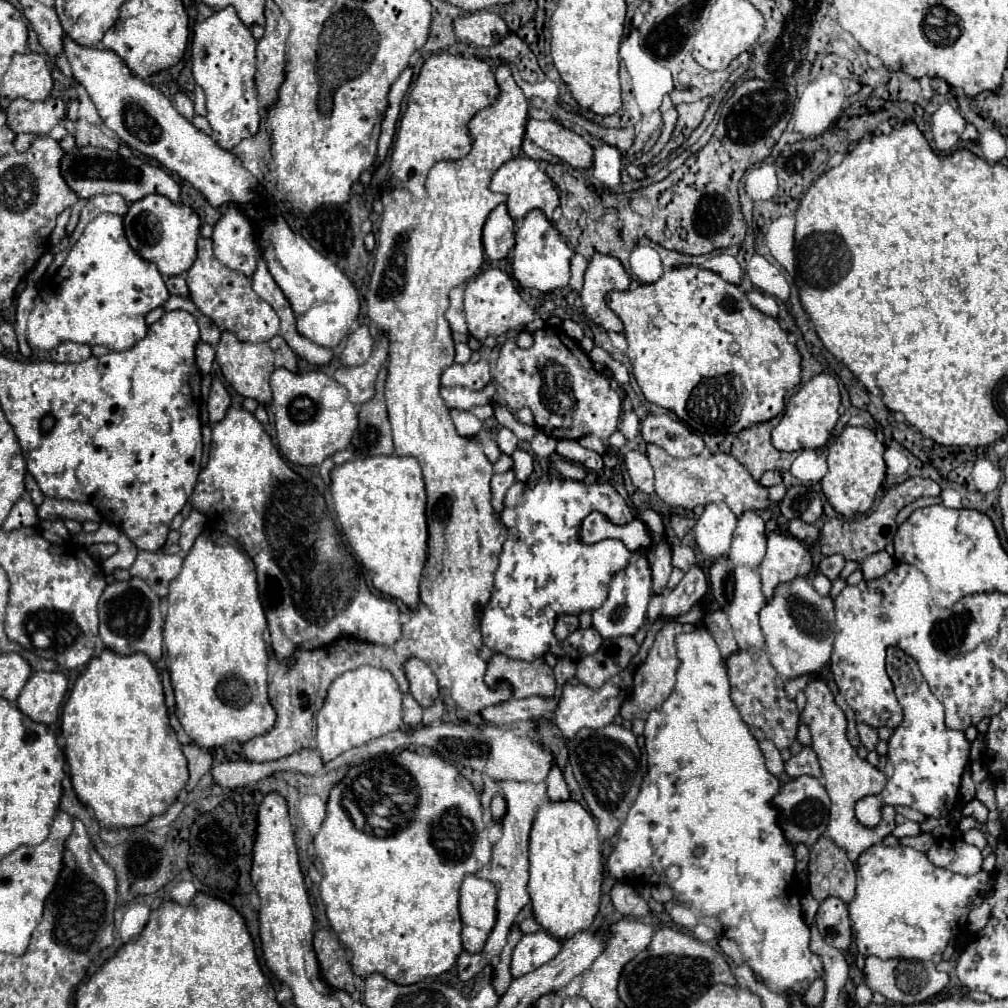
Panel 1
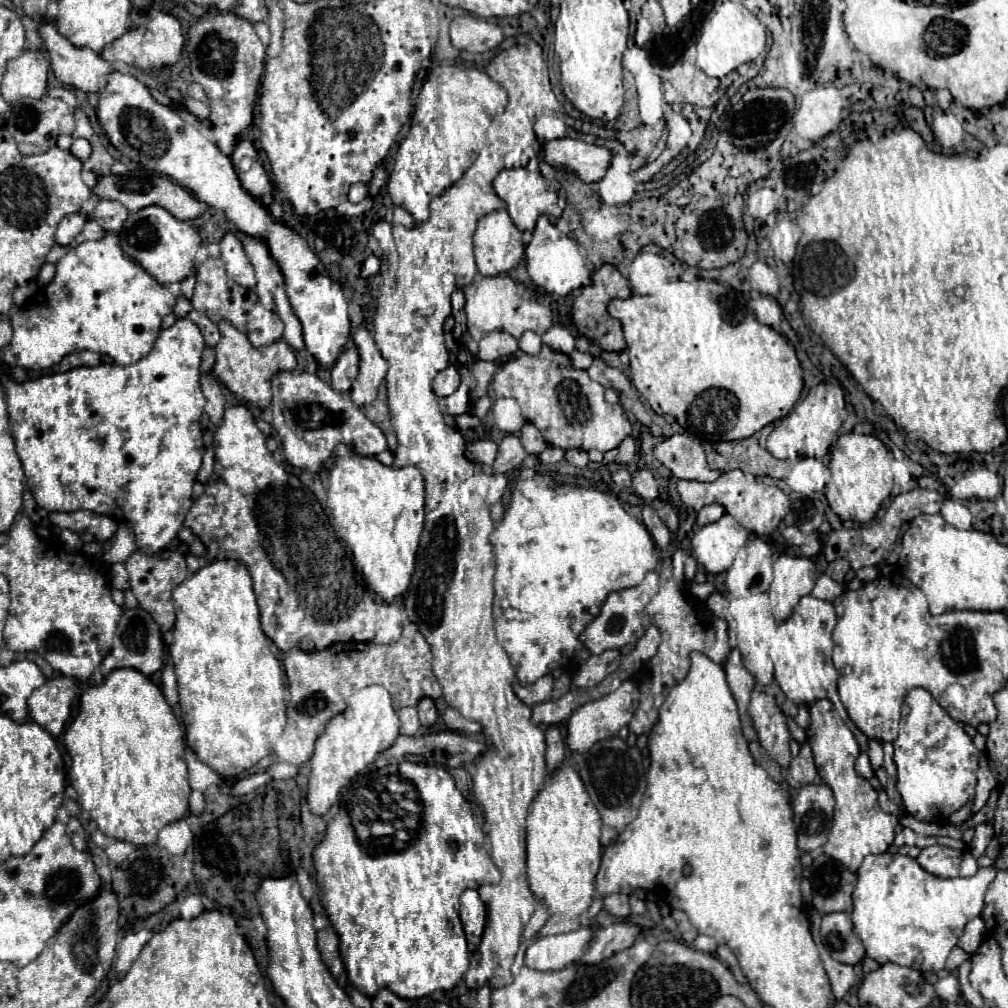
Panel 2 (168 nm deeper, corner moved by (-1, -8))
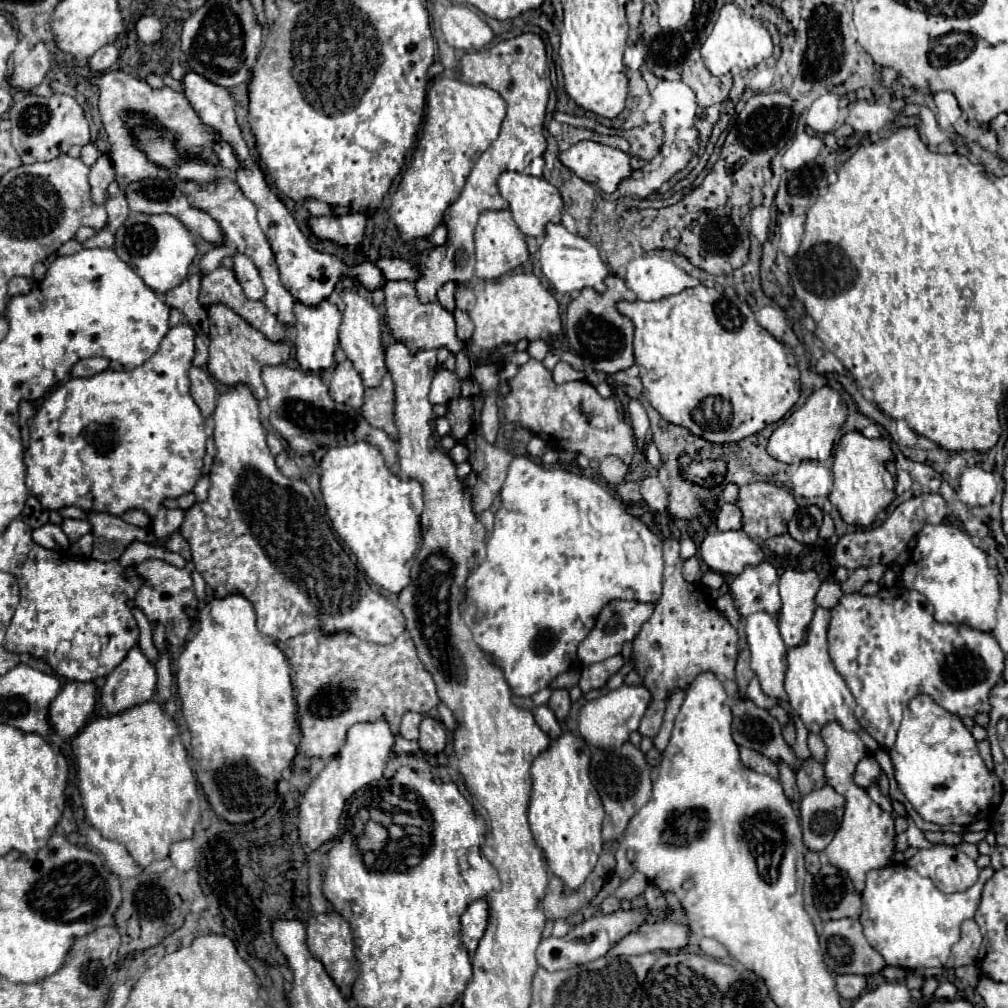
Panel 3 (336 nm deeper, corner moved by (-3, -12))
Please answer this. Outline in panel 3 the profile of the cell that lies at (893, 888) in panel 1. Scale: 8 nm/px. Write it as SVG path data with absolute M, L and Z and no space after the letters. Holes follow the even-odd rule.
M888 864L878 870L870 870L866 876L866 888L862 892L862 914L860 924L868 944L882 954L888 966L898 968L936 968L944 966L950 948L960 938L960 924L974 918L980 904L982 886L992 878L994 870L988 866L980 870L978 882L962 892L944 894L930 878L920 876L906 864Z

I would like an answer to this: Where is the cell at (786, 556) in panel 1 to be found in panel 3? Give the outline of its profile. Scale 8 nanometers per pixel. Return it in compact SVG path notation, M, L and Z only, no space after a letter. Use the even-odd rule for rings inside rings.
M786 570L780 576L782 608L778 610L778 628L786 646L796 646L804 638L806 624L812 620L816 602L814 596L820 588L820 578L814 570Z

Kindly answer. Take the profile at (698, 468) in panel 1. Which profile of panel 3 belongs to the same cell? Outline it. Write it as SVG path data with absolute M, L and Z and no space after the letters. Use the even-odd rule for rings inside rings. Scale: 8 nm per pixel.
M752 482L740 486L736 506L742 510L742 530L756 540L756 532L778 536L788 532L788 522L798 504L794 496L770 482Z

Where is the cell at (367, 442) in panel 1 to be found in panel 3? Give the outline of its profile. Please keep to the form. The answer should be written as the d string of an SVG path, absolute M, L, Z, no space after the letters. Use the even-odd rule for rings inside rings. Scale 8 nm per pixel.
M390 374L382 378L380 388L366 390L360 412L368 422L372 422L372 426L384 430L392 440L398 438L398 430L394 426L394 384Z

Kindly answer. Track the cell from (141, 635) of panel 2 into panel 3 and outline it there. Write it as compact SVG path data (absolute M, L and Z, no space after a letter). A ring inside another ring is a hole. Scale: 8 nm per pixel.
M132 646L102 686L102 702L110 714L118 714L128 706L148 702L156 688L156 666L146 658L140 646Z

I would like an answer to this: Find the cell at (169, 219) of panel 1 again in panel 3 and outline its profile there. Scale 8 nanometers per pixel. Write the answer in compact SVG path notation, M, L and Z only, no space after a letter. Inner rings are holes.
M130 212L116 232L116 254L136 270L136 274L158 294L166 294L188 278L190 264L196 258L196 244L186 226L170 214L138 214Z

